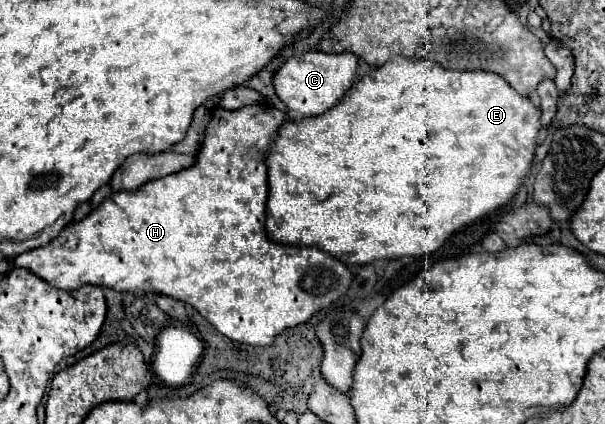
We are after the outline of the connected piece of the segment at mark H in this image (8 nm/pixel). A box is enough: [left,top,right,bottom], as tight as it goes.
[16,104,352,346]

